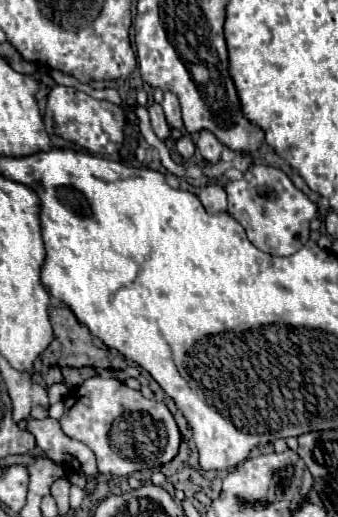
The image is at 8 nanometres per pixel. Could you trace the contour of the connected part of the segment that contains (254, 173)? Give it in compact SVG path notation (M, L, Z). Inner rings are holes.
M251 166L243 180L225 186L229 214L247 230L253 246L273 256L291 256L309 240L309 222L317 218L317 206L293 186L285 172L273 166Z

